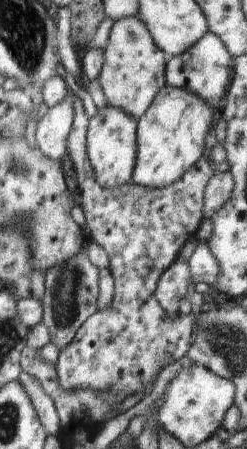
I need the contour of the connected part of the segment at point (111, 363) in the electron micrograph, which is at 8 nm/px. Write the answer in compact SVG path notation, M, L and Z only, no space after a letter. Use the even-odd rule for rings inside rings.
M69 90L67 98L74 107L74 120L71 133L68 135L66 149L74 165L78 188L81 193L81 209L83 209L89 235L92 241L100 245L109 258L108 268L114 279L114 295L110 306L104 311L90 315L75 332L73 341L59 352L56 362L56 379L58 386L69 392L92 390L102 394L107 404L121 403L128 395L145 393L142 399L150 394L152 385L158 374L169 363L179 361L189 351L195 338L197 325L197 309L187 315L179 314L173 320L159 305L154 296L157 282L163 272L179 258L179 249L187 241L195 238L197 228L205 218L203 215L204 189L214 174L216 166L206 154L199 158L183 175L181 179L162 188L148 188L127 182L111 188L101 187L96 182L92 165L86 150L86 131L88 130L87 115L82 101Z

